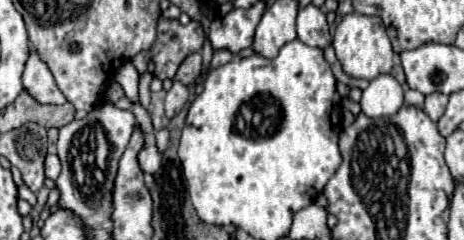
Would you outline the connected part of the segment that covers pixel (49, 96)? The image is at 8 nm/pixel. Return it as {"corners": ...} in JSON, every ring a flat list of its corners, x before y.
{"corners":[[33,48,25,64,23,86,41,104,65,104,67,102,61,90,57,88,55,78,51,76,51,70,47,68,47,64,43,64,43,60,39,60,39,54]]}

